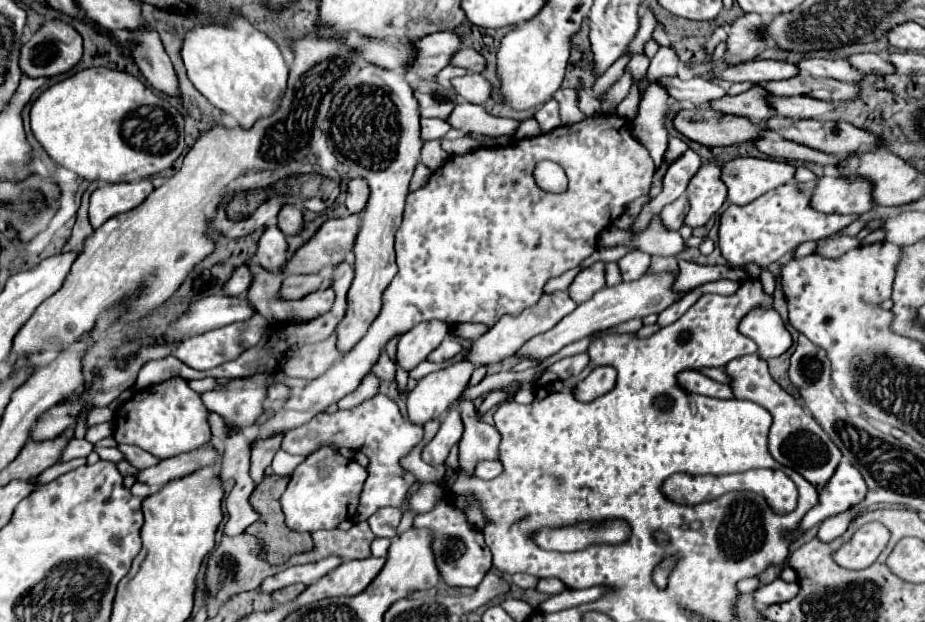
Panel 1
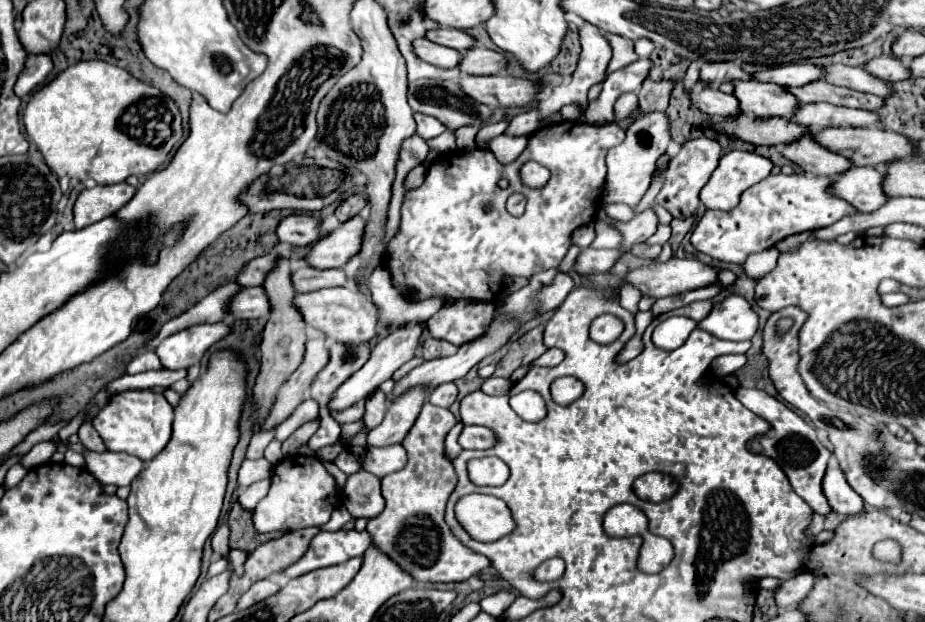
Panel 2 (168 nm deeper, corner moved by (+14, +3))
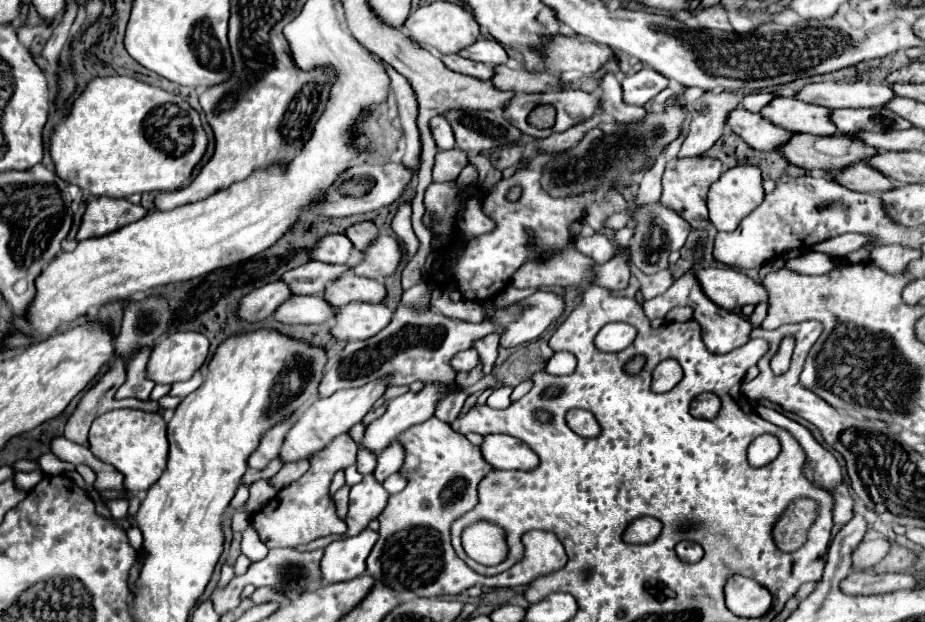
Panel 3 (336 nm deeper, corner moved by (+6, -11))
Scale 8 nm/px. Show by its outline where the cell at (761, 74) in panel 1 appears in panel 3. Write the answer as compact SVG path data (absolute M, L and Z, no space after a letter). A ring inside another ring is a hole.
M820 82L806 84L798 94L802 102L838 102L834 108L880 108L896 94L886 84L868 82Z

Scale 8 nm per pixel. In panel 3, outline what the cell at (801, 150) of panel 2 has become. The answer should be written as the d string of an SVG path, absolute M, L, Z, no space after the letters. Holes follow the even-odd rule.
M852 164L852 168L846 168L844 172L834 174L838 180L856 192L870 192L870 194L884 194L896 188L896 180L884 176L880 170L868 164Z

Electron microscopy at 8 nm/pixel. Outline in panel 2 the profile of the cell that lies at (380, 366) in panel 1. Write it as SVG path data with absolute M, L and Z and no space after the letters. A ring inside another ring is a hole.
M326 288L308 294L298 294L294 298L296 310L300 310L306 324L322 330L330 342L340 342L346 346L358 346L376 336L378 310L370 298L356 288Z

